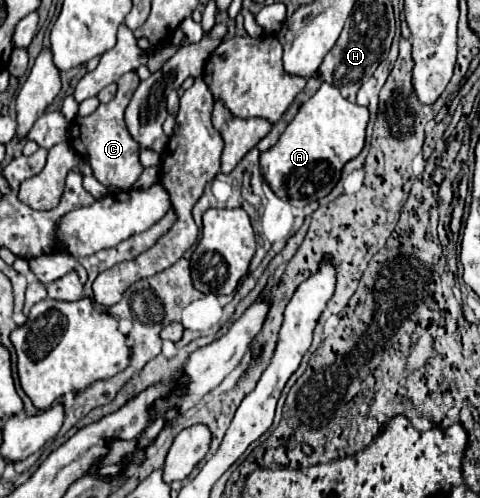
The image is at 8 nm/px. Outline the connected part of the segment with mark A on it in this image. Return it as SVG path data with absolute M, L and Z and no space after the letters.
M323 84L305 104L301 104L279 142L261 154L265 182L281 200L297 208L327 196L337 184L343 164L363 150L367 120L369 112L365 106L351 104L337 88Z

